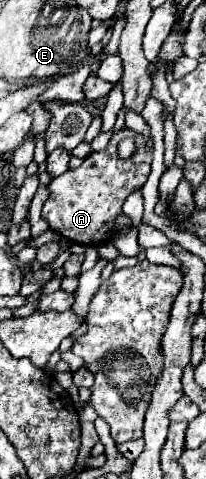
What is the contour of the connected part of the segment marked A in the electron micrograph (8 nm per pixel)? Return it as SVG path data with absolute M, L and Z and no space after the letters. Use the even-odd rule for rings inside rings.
M130 128L114 132L110 144L100 152L90 152L82 166L76 170L68 170L62 176L54 178L48 184L48 200L42 206L42 218L48 220L50 230L62 234L66 240L82 244L82 246L100 246L114 236L116 218L122 214L124 200L140 190L150 174L152 162L152 138L146 138ZM124 138L136 140L136 154L130 160L120 160L116 154L116 146Z

